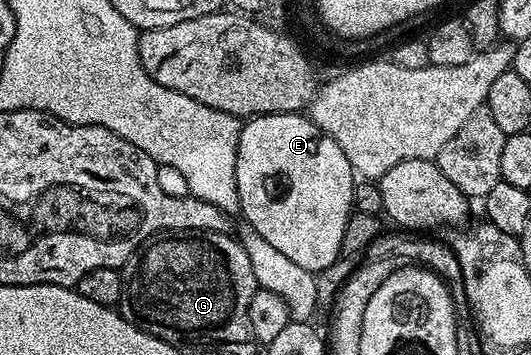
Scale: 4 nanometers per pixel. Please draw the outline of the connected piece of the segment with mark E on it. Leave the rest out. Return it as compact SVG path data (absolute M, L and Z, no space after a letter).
M299 112L261 113L259 117L253 117L243 122L240 130L240 142L238 143L238 155L236 156L236 191L240 200L239 216L242 215L248 220L245 221L247 228L258 231L258 235L262 235L262 239L266 239L266 243L271 243L276 250L282 251L282 255L286 255L294 263L298 263L298 267L306 267L306 271L317 274L340 258L342 255L340 245L345 244L344 232L348 226L348 219L354 212L353 188L354 172L350 161L343 154L342 148L335 142L334 138L324 134L307 116L301 115Z

